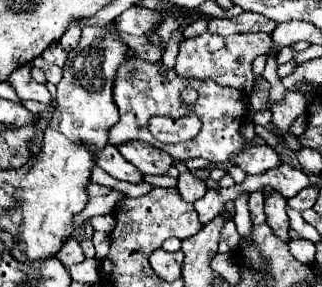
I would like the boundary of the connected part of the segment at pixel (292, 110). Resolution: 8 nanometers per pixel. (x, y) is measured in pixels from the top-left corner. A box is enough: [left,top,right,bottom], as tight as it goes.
[270,93,306,153]

